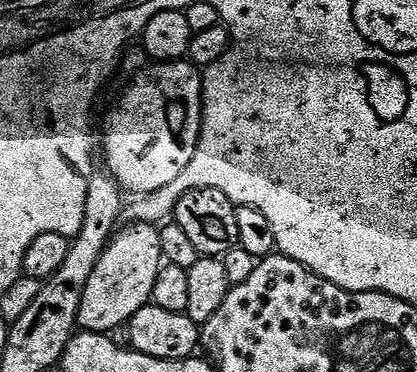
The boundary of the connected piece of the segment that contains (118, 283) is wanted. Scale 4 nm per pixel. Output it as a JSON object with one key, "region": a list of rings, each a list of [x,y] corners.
{"region":[[[148,221],[133,223],[122,228],[104,248],[93,274],[89,277],[89,285],[85,285],[85,293],[81,297],[78,326],[85,331],[96,333],[115,333],[126,325],[137,313],[137,309],[151,303],[153,281],[157,281],[157,273],[163,259],[159,227]]]}

